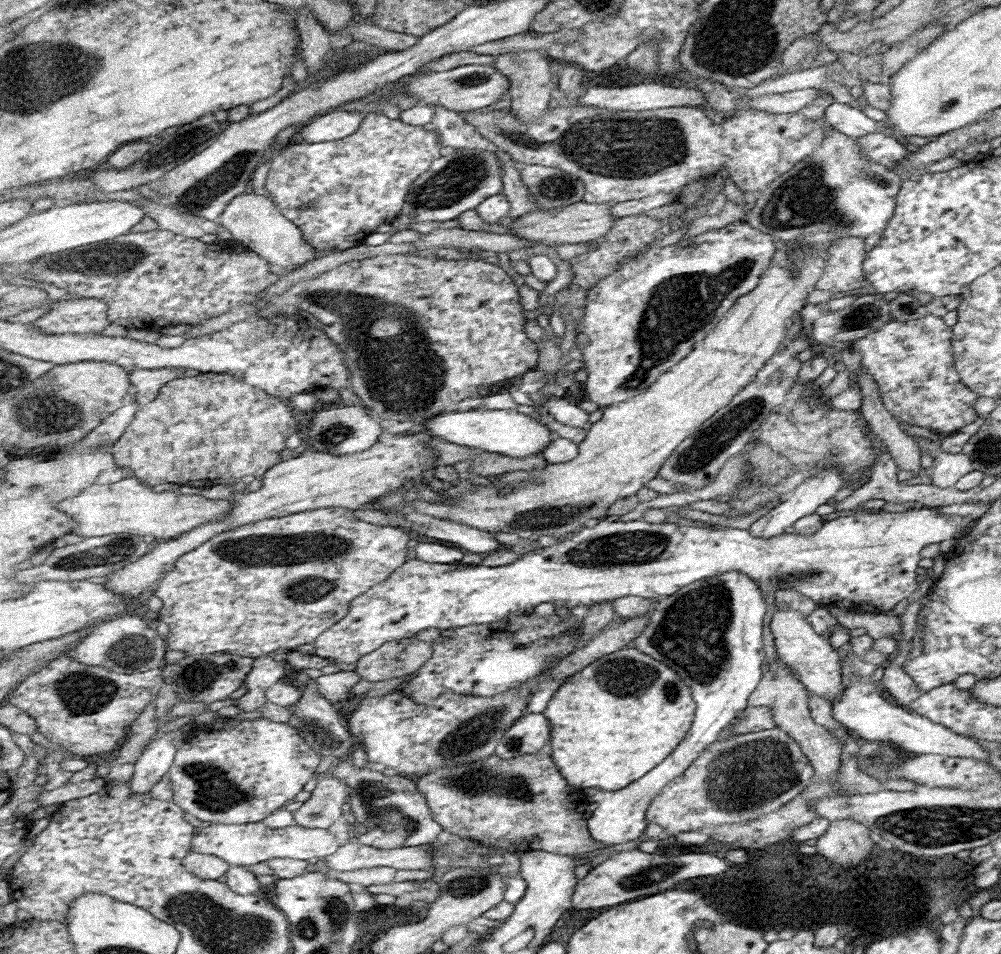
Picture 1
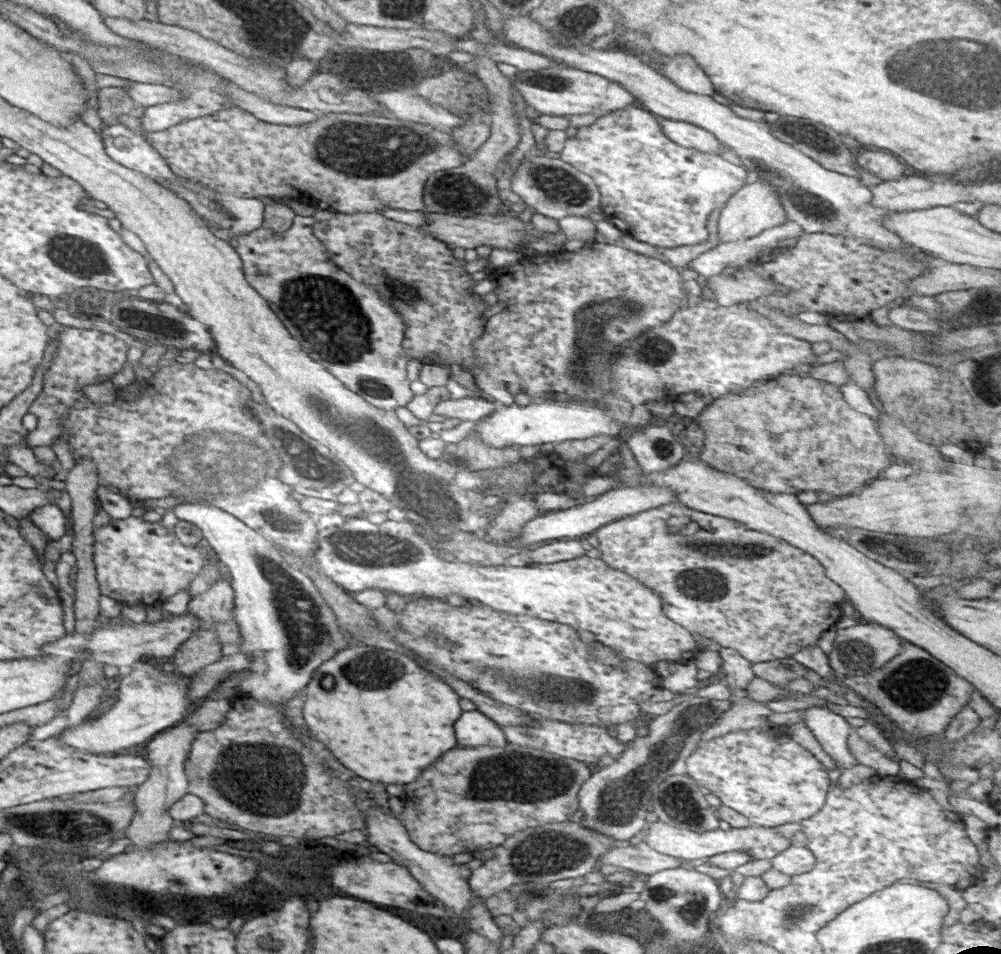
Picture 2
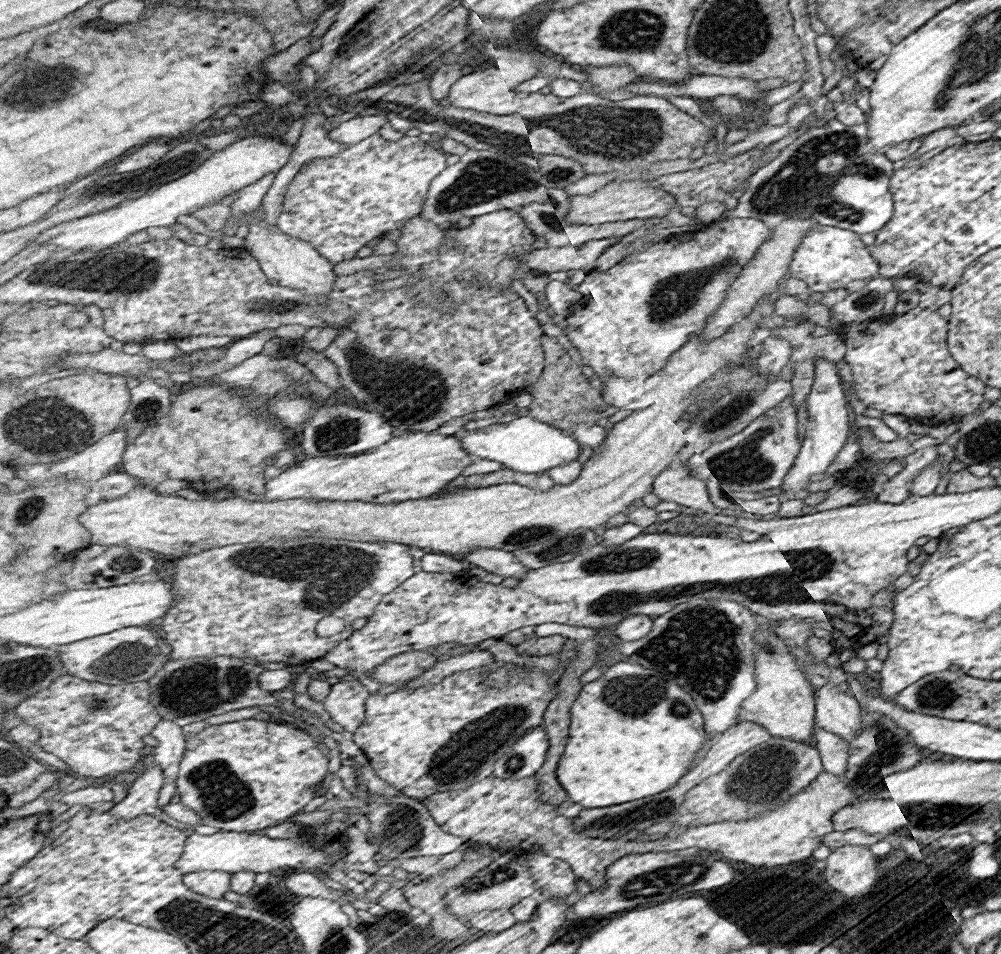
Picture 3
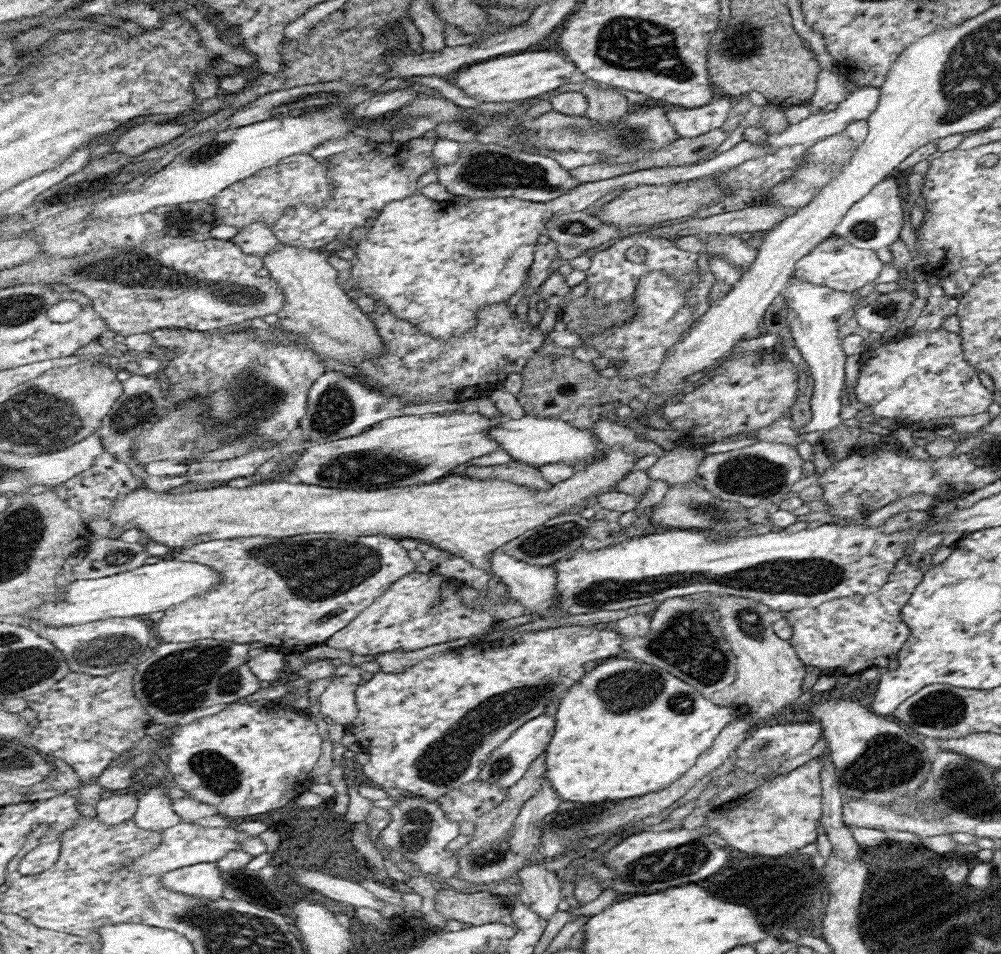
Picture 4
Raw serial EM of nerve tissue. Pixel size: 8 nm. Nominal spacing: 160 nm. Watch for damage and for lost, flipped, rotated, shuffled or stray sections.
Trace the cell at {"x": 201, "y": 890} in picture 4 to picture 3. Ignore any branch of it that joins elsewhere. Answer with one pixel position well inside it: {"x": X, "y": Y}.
{"x": 216, "y": 884}

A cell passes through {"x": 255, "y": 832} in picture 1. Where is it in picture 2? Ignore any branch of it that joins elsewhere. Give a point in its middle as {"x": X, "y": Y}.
{"x": 761, "y": 843}

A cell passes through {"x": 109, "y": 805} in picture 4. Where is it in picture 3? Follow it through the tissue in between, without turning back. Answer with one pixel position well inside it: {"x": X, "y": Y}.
{"x": 143, "y": 799}

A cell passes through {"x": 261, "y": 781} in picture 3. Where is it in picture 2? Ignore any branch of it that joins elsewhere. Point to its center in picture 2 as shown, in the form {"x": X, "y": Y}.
{"x": 762, "y": 774}

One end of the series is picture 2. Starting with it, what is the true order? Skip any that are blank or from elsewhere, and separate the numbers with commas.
2, 1, 3, 4

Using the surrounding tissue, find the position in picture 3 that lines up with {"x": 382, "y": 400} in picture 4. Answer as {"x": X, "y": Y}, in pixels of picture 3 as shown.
{"x": 388, "y": 410}

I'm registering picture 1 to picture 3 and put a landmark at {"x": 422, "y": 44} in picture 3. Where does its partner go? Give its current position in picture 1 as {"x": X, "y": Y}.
{"x": 416, "y": 34}

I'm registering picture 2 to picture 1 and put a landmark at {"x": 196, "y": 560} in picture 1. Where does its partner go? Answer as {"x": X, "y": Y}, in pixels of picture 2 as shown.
{"x": 804, "y": 560}

